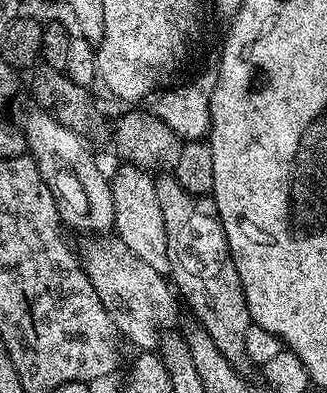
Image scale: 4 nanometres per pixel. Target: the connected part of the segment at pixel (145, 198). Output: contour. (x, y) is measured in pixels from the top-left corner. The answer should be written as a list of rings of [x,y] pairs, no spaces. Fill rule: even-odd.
[[[121,166],[111,183],[115,202],[115,235],[125,243],[127,250],[131,250],[131,254],[135,254],[135,258],[143,258],[147,266],[152,266],[163,274],[168,273],[167,230],[163,226],[159,194],[155,194],[154,177],[139,167]]]

